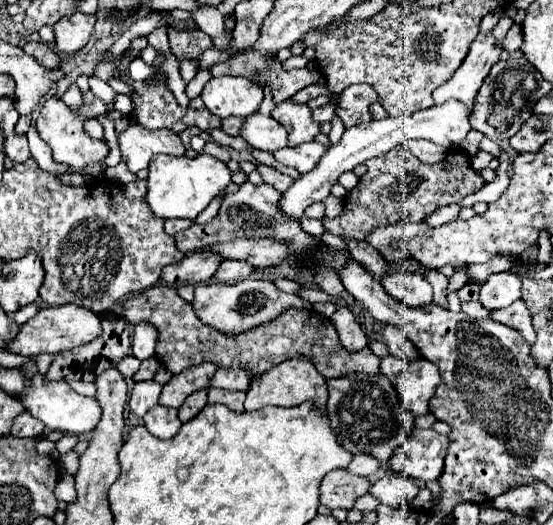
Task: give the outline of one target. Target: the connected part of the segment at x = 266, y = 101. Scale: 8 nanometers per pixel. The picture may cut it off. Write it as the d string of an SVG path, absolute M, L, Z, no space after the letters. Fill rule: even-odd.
M259 84L259 86L261 86L263 92L265 92L265 98L263 98L261 106L259 106L259 112L261 112L261 114L271 114L271 110L275 108L275 100L273 100L273 96L271 96L271 88L267 88L269 84Z

